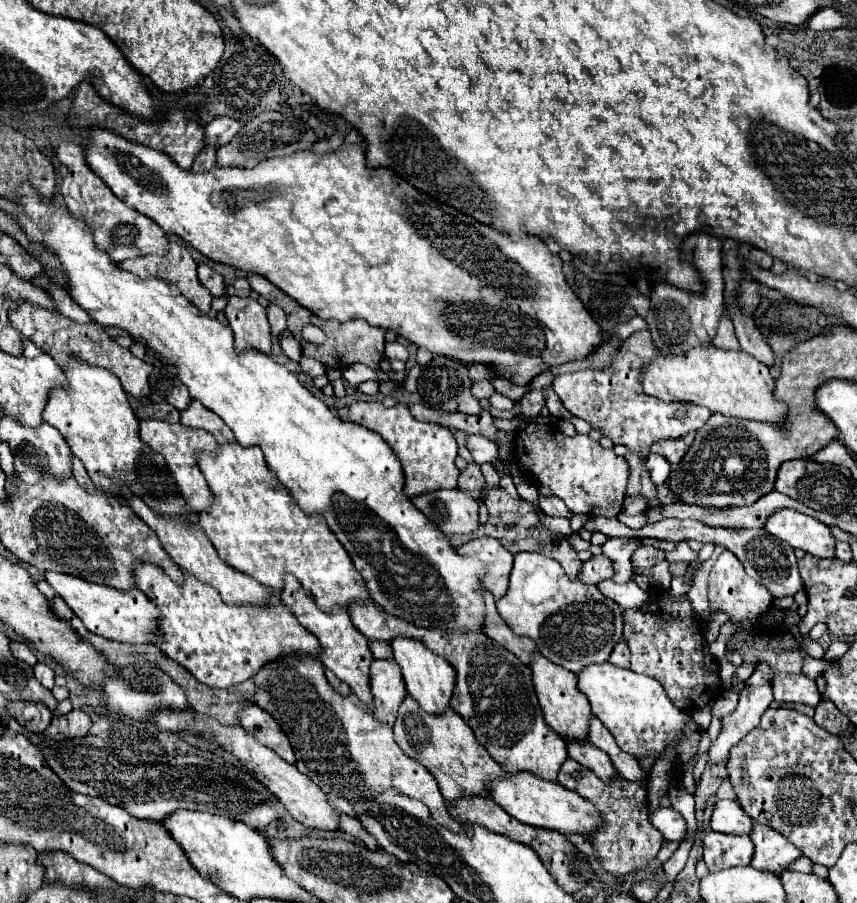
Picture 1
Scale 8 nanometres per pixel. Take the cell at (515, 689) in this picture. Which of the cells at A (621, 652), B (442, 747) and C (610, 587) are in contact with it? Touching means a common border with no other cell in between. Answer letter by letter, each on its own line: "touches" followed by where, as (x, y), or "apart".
A: apart
B: touches (475, 737)
C: apart

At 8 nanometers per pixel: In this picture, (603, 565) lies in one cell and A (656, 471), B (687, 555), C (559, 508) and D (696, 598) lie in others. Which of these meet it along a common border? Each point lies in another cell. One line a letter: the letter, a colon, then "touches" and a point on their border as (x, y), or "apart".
A: apart
B: apart
C: apart
D: apart

